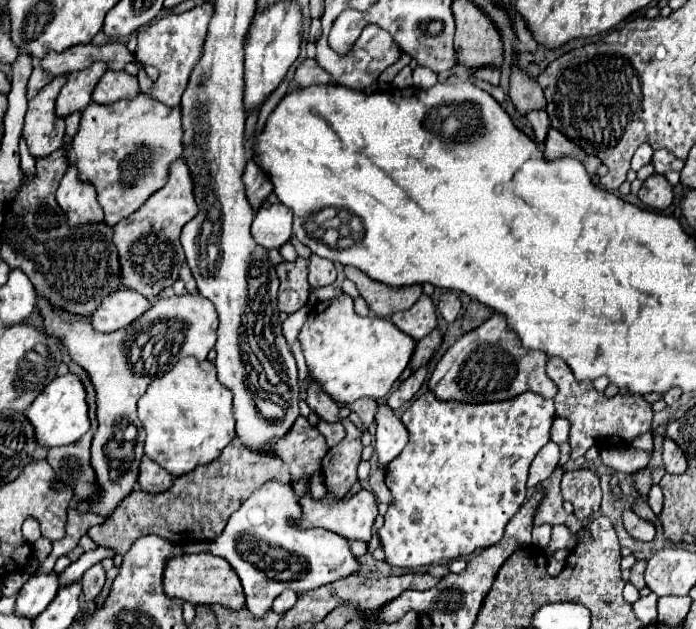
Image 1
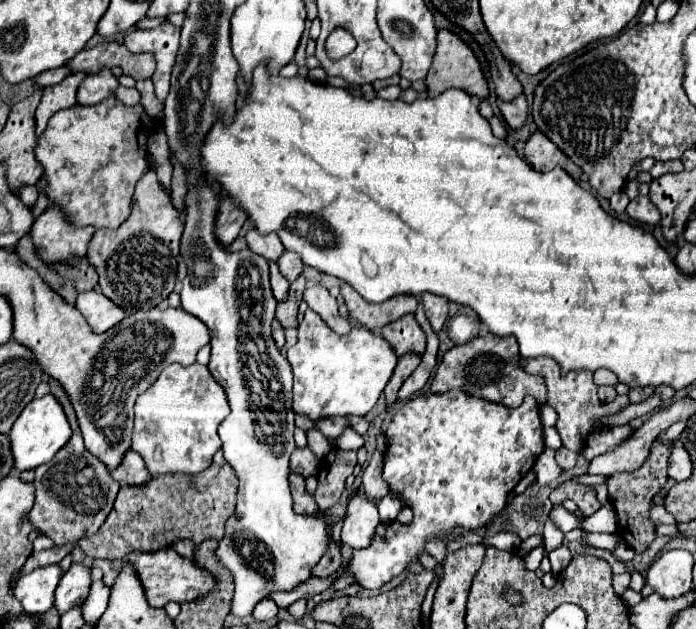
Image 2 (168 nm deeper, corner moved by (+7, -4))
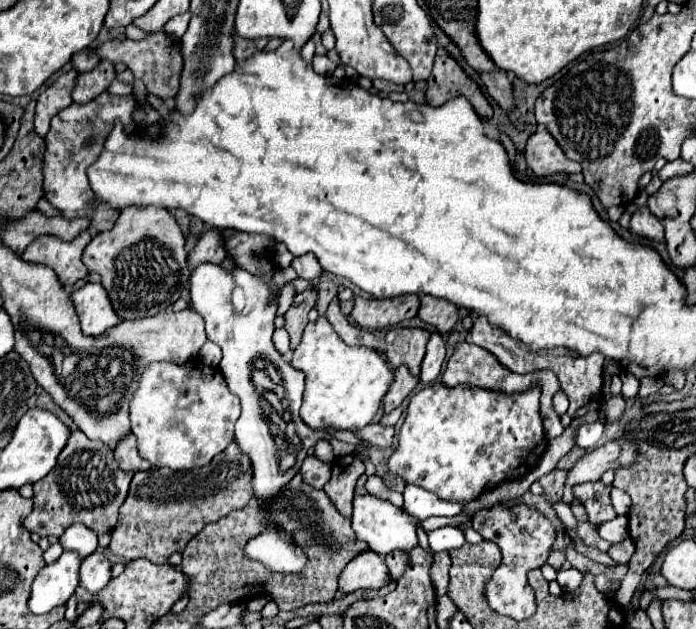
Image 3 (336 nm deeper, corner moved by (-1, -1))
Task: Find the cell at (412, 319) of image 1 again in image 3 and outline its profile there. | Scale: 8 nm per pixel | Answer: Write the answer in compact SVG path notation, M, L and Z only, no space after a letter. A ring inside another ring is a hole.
M398 327L386 333L386 357L392 367L406 365L414 377L420 375L420 363L426 353L430 333L424 329Z

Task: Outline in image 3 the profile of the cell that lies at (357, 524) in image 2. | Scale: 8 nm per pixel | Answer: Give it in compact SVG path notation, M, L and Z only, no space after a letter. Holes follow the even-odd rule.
M362 495L362 497L354 497L354 513L352 513L352 529L356 531L356 535L366 541L370 545L370 549L374 553L386 555L392 553L396 549L400 551L410 551L412 547L418 545L416 539L416 525L418 521L414 517L410 517L404 509L394 507L390 501L378 499L374 495Z

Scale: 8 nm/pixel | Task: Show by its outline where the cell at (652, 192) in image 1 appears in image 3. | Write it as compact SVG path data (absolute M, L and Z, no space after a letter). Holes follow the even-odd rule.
M646 205L638 207L638 211L630 219L630 231L638 237L650 239L650 241L664 241L664 229L660 219L656 219Z

